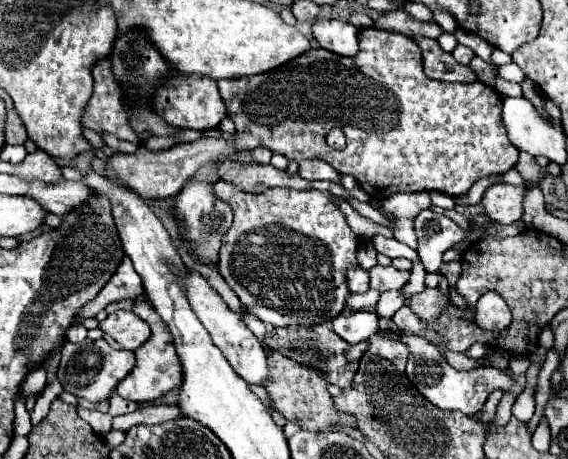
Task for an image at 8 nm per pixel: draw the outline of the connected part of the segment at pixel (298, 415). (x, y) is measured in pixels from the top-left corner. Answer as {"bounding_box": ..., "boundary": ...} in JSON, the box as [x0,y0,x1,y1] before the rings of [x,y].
{"bounding_box":[264,353,356,431],"boundary":[[[272,353],[268,357],[268,377],[266,377],[264,387],[272,399],[272,409],[282,413],[288,421],[294,421],[300,429],[326,431],[332,425],[356,427],[354,417],[344,417],[342,413],[334,413],[332,395],[326,389],[328,383],[322,377],[322,373],[310,367],[302,367],[280,353]]]}

